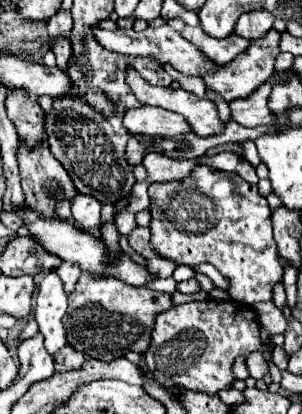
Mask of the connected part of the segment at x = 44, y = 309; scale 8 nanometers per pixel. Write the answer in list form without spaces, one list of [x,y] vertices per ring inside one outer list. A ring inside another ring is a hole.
[[[49,272],[41,284],[35,306],[35,320],[39,324],[41,334],[45,336],[45,348],[49,354],[55,354],[59,348],[67,344],[65,328],[61,318],[67,312],[67,292],[65,284],[57,272]]]

